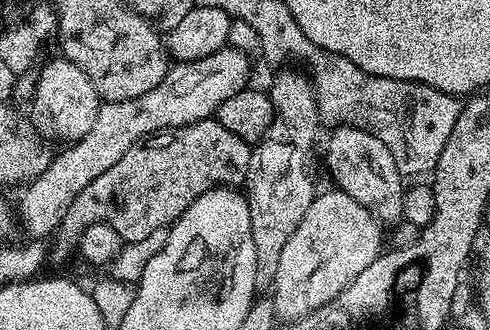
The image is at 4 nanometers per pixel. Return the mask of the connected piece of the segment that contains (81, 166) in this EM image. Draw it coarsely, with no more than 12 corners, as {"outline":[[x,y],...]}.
{"outline":[[233,45],[174,62],[147,93],[104,102],[85,137],[22,188],[26,238],[144,137],[212,118],[248,90]]}

